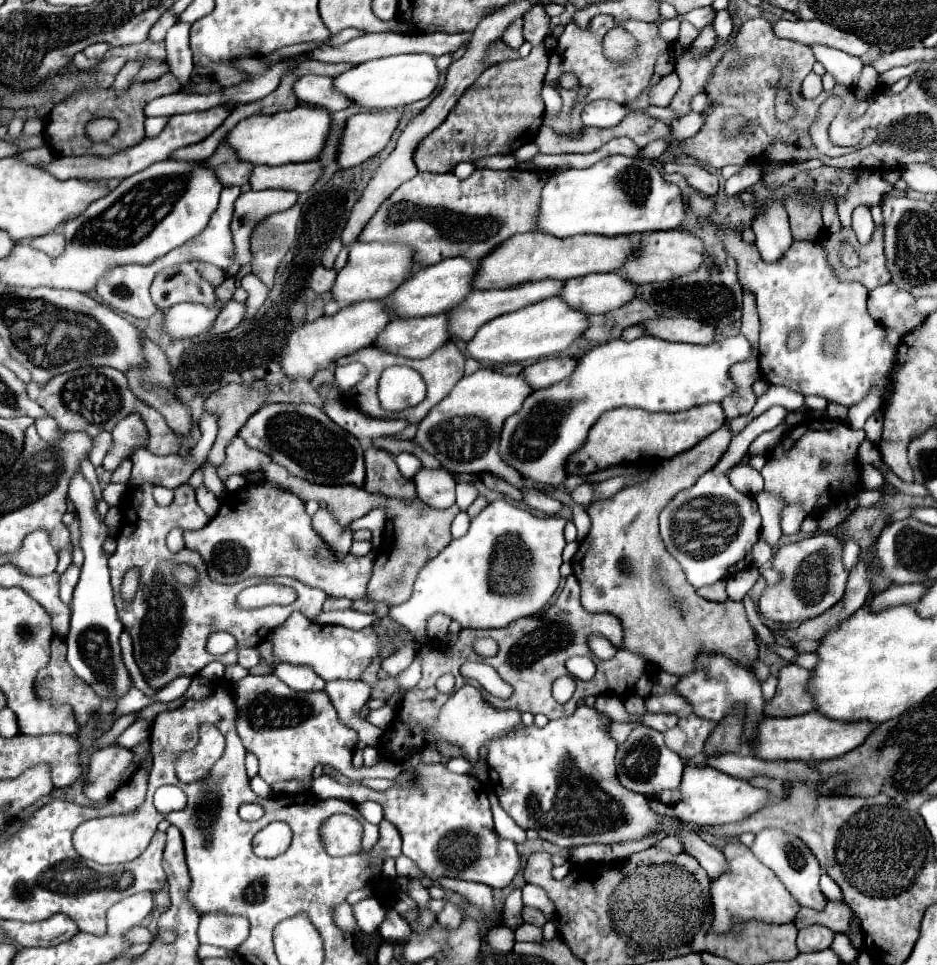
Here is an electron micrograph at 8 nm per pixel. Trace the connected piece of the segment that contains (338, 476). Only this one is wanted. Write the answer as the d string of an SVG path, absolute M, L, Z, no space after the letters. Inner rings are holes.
M271 403L261 407L239 431L239 437L261 453L269 455L275 463L283 465L289 473L303 477L313 483L323 485L363 485L365 483L365 463L363 449L353 435L347 435L339 425L323 413L323 409L307 403ZM331 425L331 429L329 429Z

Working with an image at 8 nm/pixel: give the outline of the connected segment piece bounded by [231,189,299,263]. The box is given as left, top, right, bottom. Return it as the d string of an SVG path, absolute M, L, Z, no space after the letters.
M285 189L247 191L237 197L233 219L231 219L237 263L253 261L253 255L249 253L249 239L253 227L261 223L261 219L267 219L277 211L285 211L293 207L293 203L297 203L297 197L299 195L295 191L285 191Z

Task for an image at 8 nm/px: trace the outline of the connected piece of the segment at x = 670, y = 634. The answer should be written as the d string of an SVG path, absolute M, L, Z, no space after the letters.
M729 423L723 425L723 429L715 431L701 443L697 443L693 449L683 451L681 455L675 455L673 459L657 463L653 471L653 479L647 479L643 483L635 483L629 487L623 487L613 499L593 503L589 509L591 517L591 531L581 543L581 551L575 553L571 559L573 575L581 583L581 597L583 607L591 613L613 613L621 619L623 631L625 631L625 647L629 651L635 651L653 663L657 663L663 671L673 675L687 675L695 671L697 657L701 653L705 655L725 655L733 663L753 671L753 663L759 659L759 643L757 635L751 629L743 603L741 601L707 601L697 595L695 587L689 585L685 579L685 573L681 571L681 565L665 551L665 543L661 543L659 535L659 513L663 511L665 503L673 499L679 491L685 491L697 483L697 479L717 465L721 455L727 451L729 443L733 439Z

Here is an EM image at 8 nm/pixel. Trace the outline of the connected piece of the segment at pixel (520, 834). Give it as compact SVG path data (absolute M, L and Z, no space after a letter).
M491 793L491 795L489 795L489 801L491 801L493 817L495 817L495 831L497 831L497 835L499 835L499 837L503 837L503 839L513 841L513 843L517 843L517 845L525 843L525 841L527 841L525 831L523 831L521 827L517 827L517 825L515 825L515 821L513 821L513 819L511 819L503 809L501 809L501 805L499 805L499 801L497 801L497 795L495 795L495 793Z

